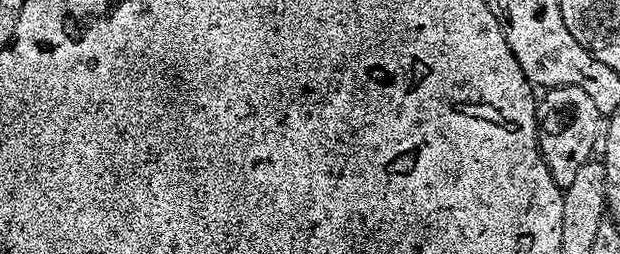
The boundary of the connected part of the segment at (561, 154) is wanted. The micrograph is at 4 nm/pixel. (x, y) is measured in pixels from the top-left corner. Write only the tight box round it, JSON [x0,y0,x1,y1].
[537,87,599,187]

